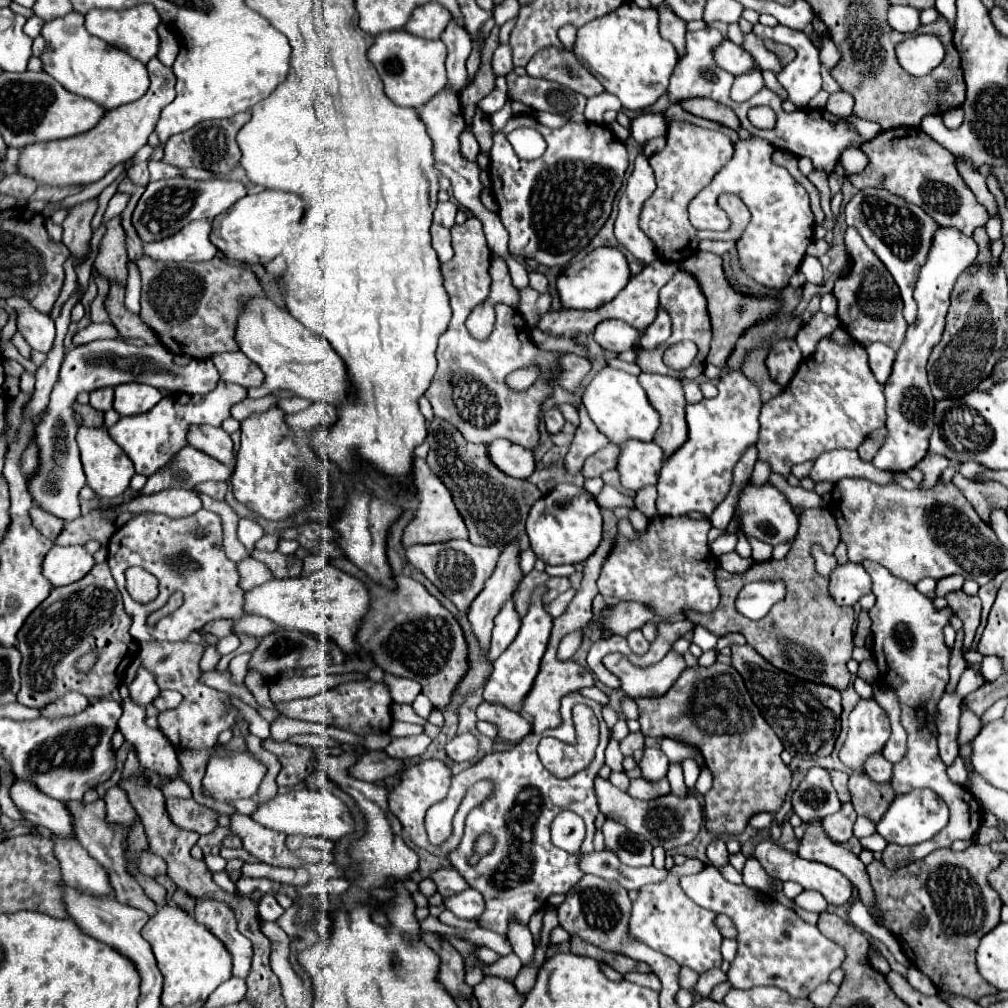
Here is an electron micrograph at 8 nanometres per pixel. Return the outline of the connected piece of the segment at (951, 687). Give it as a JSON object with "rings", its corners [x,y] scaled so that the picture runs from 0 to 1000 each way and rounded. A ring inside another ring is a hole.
{"rings":[[[951,625],[951,627],[949,627],[949,633],[947,633],[947,638],[945,639],[943,654],[941,657],[942,674],[938,684],[939,688],[947,686],[953,670],[959,663],[959,659],[955,654],[954,648],[955,631],[957,631],[957,627],[955,627],[955,625]]]}

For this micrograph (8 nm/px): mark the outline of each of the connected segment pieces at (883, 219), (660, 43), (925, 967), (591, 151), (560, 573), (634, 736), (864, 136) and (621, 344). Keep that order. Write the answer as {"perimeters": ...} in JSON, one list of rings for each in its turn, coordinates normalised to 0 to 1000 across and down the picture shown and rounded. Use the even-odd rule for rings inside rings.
{"perimeters":[[[[868,187],[854,188],[842,198],[842,202],[838,204],[838,218],[840,218],[840,224],[850,226],[856,240],[868,250],[868,254],[878,262],[878,266],[890,280],[894,288],[894,296],[898,300],[898,308],[896,308],[898,317],[906,321],[908,310],[910,310],[910,302],[906,298],[906,286],[908,286],[912,268],[918,262],[920,252],[924,248],[926,234],[934,224],[916,206],[908,202],[900,202],[898,198],[890,194],[884,194]]],[[[620,2],[610,12],[576,26],[572,30],[568,54],[582,63],[600,89],[610,93],[618,107],[624,109],[636,109],[658,95],[672,63],[668,44],[654,34],[654,12],[650,8],[638,10],[628,2]]],[[[963,837],[955,845],[947,845],[943,841],[928,843],[922,849],[908,853],[900,861],[894,861],[892,865],[880,865],[880,861],[876,861],[876,855],[870,855],[870,853],[866,853],[860,859],[864,879],[868,883],[870,899],[876,905],[876,917],[892,933],[902,954],[910,958],[918,968],[924,970],[932,986],[957,988],[963,992],[971,992],[971,988],[975,986],[989,984],[987,980],[983,980],[983,976],[979,976],[971,968],[969,958],[967,958],[967,942],[973,931],[993,915],[991,913],[993,891],[979,875],[981,865],[987,863],[991,857],[993,857],[993,849],[987,847],[981,839]]],[[[525,113],[505,117],[503,129],[489,135],[489,147],[485,151],[485,157],[489,194],[495,202],[497,220],[505,230],[505,250],[519,256],[531,256],[539,264],[561,264],[574,248],[584,242],[584,238],[596,228],[596,224],[604,216],[608,196],[616,187],[620,169],[624,165],[624,153],[620,143],[616,143],[602,125],[590,121],[564,121],[555,129],[547,129],[535,123]],[[511,127],[531,127],[543,141],[541,153],[531,159],[513,157],[507,143],[501,139],[501,133]]],[[[542,561],[541,567],[545,567],[548,572],[564,572],[569,569],[570,563],[568,561]]],[[[624,726],[614,738],[616,738],[618,750],[628,750],[628,746],[632,742],[638,742],[638,728],[636,726]]],[[[842,115],[842,117],[840,117],[840,123],[844,123],[844,125],[848,127],[850,135],[854,137],[854,141],[860,141],[860,139],[868,137],[868,135],[874,131],[872,123],[860,121],[860,119],[854,119],[854,117],[848,117],[848,115]]],[[[598,317],[590,325],[590,339],[598,347],[620,349],[626,347],[632,337],[632,329],[618,317]]]]}

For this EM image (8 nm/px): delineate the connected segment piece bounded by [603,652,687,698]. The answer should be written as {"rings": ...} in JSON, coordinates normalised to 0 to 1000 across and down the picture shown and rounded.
{"rings":[[[664,647],[646,663],[630,663],[628,659],[622,659],[620,651],[614,649],[600,651],[598,657],[616,675],[616,685],[626,692],[648,692],[662,688],[674,669],[682,663],[678,651],[670,647]]]}

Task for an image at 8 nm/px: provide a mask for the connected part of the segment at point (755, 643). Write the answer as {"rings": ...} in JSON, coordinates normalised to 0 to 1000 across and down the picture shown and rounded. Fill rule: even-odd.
{"rings":[[[801,504],[793,512],[795,524],[793,532],[789,534],[789,540],[781,548],[777,556],[759,556],[747,560],[737,569],[725,569],[717,563],[709,567],[711,581],[715,587],[715,597],[709,607],[701,611],[684,611],[684,615],[689,615],[691,619],[705,625],[709,631],[717,631],[721,627],[735,627],[743,641],[747,641],[761,657],[765,657],[769,663],[779,665],[787,671],[818,677],[826,683],[836,685],[844,673],[840,665],[840,655],[844,655],[846,647],[846,603],[832,603],[824,591],[820,591],[820,575],[816,575],[809,567],[809,558],[805,554],[805,540],[813,538],[820,550],[826,550],[826,546],[832,540],[832,526],[828,520],[828,514],[820,504]],[[745,575],[777,575],[781,581],[781,591],[773,595],[765,607],[755,615],[741,615],[733,607],[729,607],[729,591],[733,585],[745,577]]]}

